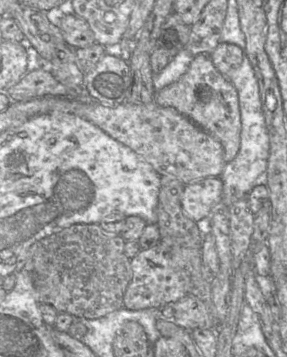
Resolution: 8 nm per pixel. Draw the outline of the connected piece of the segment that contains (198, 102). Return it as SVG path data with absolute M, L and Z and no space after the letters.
M209 54L193 57L188 70L173 84L155 91L154 102L174 108L220 142L224 160L231 161L238 153L241 139L241 118L237 91L230 80L214 66Z

